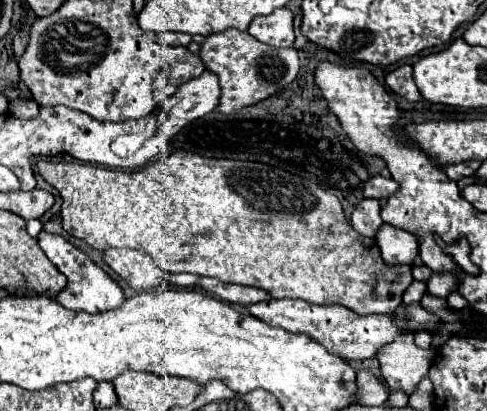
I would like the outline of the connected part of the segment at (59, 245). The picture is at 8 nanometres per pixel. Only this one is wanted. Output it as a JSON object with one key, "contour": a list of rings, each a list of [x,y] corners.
{"contour":[[[41,232],[37,240],[39,240],[39,246],[45,252],[45,256],[67,278],[67,286],[55,298],[61,306],[65,306],[69,310],[81,310],[81,312],[97,314],[97,312],[107,312],[107,310],[119,308],[125,302],[123,290],[119,288],[119,284],[115,280],[111,280],[107,272],[103,272],[99,266],[95,266],[79,248],[75,248],[73,244],[69,244],[65,238],[61,238],[57,234]]]}

